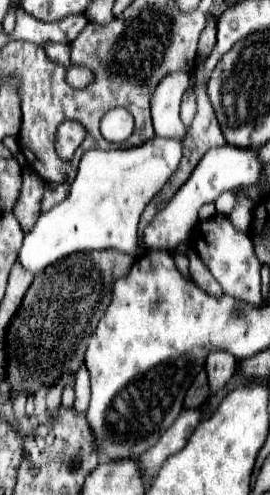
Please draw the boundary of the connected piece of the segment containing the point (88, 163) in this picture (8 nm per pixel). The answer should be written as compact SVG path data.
M154 137L132 149L86 151L78 163L78 173L68 197L50 211L44 211L36 225L24 235L18 251L20 265L30 273L38 273L70 253L100 249L116 249L136 257L142 247L138 237L140 215L176 171L180 157L182 143L162 137Z

